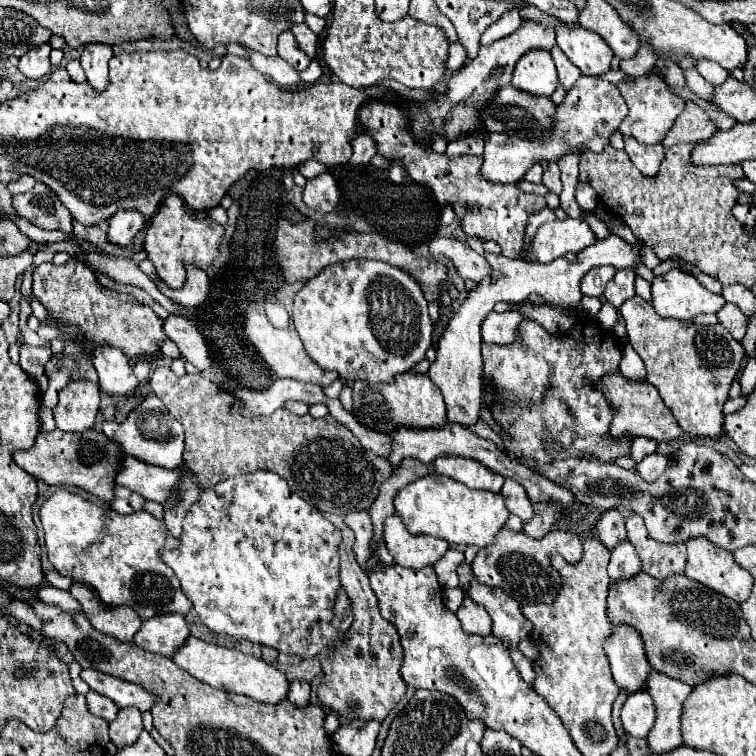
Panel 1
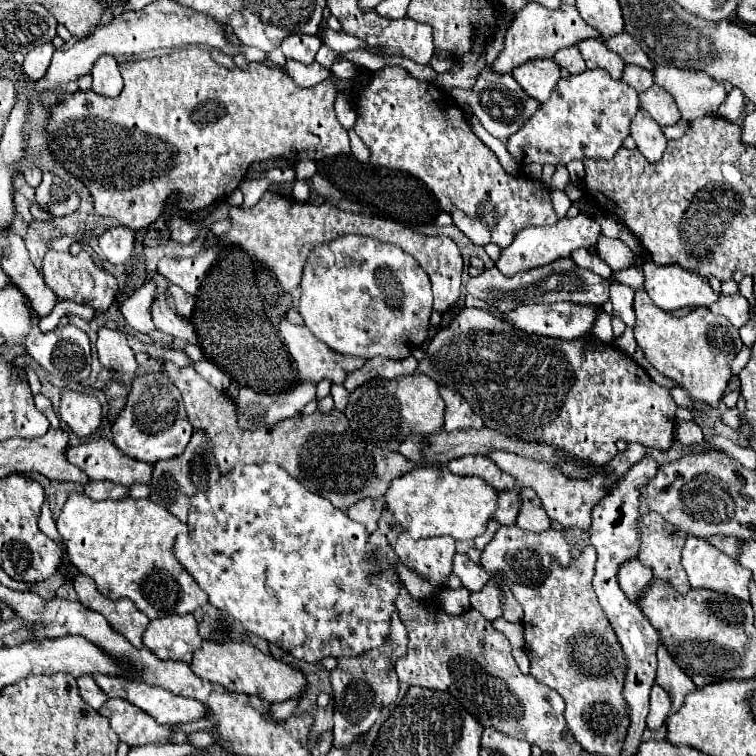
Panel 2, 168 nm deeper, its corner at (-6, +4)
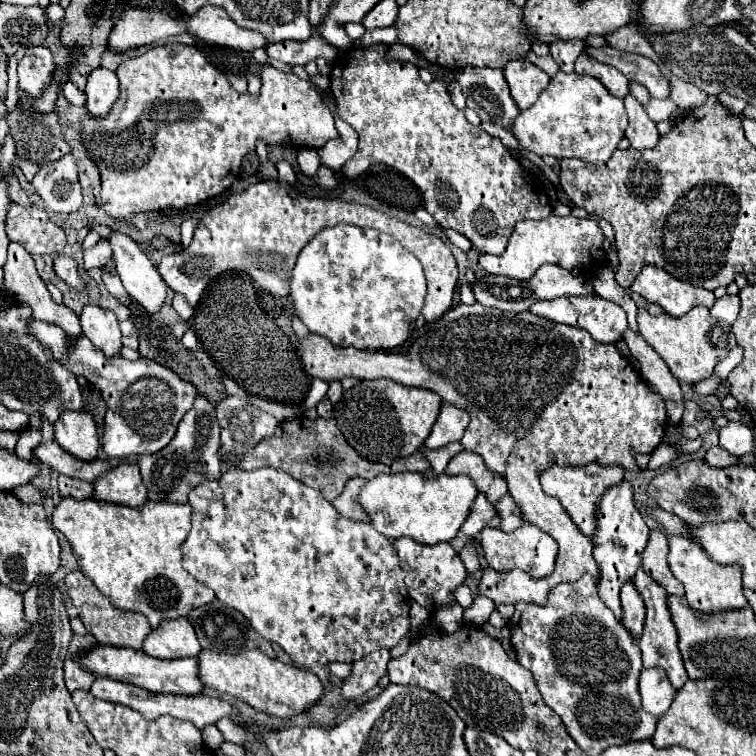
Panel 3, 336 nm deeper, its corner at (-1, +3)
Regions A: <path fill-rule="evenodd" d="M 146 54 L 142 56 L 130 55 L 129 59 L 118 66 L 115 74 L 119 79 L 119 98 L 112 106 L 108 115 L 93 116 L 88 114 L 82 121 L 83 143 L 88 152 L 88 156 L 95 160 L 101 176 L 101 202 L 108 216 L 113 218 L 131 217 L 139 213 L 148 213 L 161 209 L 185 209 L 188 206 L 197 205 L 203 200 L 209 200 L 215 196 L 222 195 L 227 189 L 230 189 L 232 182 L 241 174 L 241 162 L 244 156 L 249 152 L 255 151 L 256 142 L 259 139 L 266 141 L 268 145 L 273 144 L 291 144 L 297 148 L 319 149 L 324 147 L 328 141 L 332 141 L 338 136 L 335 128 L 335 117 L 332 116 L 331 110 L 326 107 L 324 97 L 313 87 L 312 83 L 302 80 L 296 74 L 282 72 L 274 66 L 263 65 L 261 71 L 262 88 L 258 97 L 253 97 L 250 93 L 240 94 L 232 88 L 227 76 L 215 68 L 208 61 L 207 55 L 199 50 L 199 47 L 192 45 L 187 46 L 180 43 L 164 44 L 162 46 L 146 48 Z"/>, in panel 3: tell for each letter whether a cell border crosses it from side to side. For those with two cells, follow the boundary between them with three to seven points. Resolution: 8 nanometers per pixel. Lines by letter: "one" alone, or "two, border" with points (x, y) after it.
A: one

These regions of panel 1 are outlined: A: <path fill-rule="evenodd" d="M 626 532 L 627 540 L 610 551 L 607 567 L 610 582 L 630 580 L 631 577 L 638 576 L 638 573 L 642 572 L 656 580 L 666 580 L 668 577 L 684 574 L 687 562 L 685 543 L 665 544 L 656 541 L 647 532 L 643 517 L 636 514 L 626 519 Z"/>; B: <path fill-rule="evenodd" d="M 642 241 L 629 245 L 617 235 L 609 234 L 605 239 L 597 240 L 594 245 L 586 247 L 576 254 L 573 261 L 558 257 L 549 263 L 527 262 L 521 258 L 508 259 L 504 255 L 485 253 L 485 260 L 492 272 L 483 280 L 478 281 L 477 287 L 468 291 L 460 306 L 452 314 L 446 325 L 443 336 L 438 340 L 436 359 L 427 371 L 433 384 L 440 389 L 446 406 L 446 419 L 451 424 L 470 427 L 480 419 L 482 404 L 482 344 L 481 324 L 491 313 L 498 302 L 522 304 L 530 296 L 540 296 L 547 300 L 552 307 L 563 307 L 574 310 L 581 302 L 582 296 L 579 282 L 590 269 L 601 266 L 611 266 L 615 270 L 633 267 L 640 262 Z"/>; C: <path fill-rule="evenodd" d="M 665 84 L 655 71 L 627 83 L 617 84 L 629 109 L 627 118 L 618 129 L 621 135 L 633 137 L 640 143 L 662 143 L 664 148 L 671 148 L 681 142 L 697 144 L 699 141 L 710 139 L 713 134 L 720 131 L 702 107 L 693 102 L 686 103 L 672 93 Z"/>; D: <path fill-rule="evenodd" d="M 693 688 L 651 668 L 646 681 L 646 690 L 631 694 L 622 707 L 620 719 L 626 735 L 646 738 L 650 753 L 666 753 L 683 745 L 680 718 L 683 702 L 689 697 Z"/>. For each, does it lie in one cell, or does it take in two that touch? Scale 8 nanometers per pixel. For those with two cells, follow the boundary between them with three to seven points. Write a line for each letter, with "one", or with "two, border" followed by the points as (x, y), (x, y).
A: two, border (627, 539), (639, 558), (642, 571)
B: one
C: two, border (686, 103), (672, 122), (662, 142)
D: two, border (646, 689), (655, 708), (654, 723), (647, 737)

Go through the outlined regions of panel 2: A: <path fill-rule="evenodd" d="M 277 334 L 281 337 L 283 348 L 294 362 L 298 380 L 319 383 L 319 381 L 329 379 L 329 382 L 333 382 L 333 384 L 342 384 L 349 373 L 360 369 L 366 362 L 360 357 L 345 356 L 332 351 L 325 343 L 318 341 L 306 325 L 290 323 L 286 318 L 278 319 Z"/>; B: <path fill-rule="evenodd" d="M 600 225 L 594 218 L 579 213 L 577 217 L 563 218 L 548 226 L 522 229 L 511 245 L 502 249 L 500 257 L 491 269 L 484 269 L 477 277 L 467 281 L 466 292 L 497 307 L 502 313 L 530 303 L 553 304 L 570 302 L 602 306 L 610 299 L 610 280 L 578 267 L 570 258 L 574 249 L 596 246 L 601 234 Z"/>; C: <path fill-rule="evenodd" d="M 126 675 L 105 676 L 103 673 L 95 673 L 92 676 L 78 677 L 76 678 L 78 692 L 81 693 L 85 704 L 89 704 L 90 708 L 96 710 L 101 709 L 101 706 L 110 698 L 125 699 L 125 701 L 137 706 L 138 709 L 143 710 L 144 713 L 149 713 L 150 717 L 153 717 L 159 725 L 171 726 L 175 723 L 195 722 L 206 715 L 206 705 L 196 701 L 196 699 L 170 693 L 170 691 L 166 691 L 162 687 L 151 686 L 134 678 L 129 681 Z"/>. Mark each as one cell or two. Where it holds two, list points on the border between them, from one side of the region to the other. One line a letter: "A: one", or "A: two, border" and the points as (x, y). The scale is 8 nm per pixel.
A: one
B: two, border (569, 257), (562, 256), (542, 266), (520, 270), (510, 276), (494, 267)
C: two, border (92, 676), (98, 687), (109, 698)

